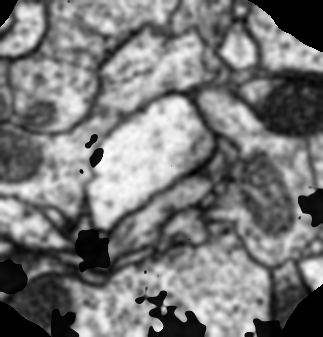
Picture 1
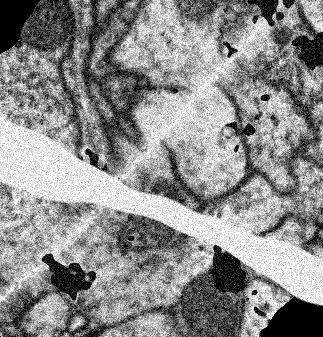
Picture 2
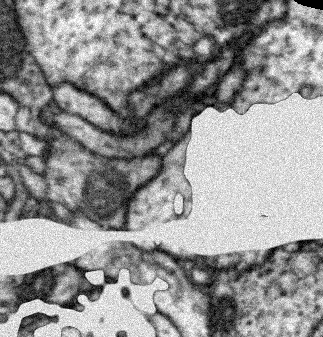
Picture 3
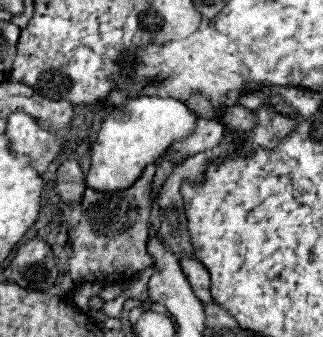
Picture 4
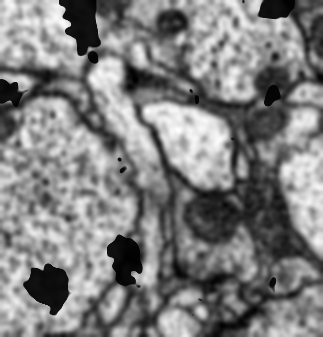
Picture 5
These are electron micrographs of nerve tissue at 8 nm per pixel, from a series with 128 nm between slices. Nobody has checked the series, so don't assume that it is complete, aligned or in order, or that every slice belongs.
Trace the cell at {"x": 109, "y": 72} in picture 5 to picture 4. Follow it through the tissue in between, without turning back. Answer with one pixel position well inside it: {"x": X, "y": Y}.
{"x": 207, "y": 133}

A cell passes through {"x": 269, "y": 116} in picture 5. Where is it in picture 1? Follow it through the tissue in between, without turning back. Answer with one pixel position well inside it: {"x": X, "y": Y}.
{"x": 238, "y": 48}

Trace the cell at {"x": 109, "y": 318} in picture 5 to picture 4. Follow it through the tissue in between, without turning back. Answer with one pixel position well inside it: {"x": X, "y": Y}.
{"x": 198, "y": 278}

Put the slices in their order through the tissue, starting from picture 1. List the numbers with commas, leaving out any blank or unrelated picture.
1, 2, 3, 4, 5

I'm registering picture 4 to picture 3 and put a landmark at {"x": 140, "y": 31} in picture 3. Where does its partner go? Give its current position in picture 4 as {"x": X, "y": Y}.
{"x": 261, "y": 209}

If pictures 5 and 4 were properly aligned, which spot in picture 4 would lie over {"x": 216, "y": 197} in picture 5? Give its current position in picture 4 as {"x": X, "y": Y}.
{"x": 106, "y": 197}

